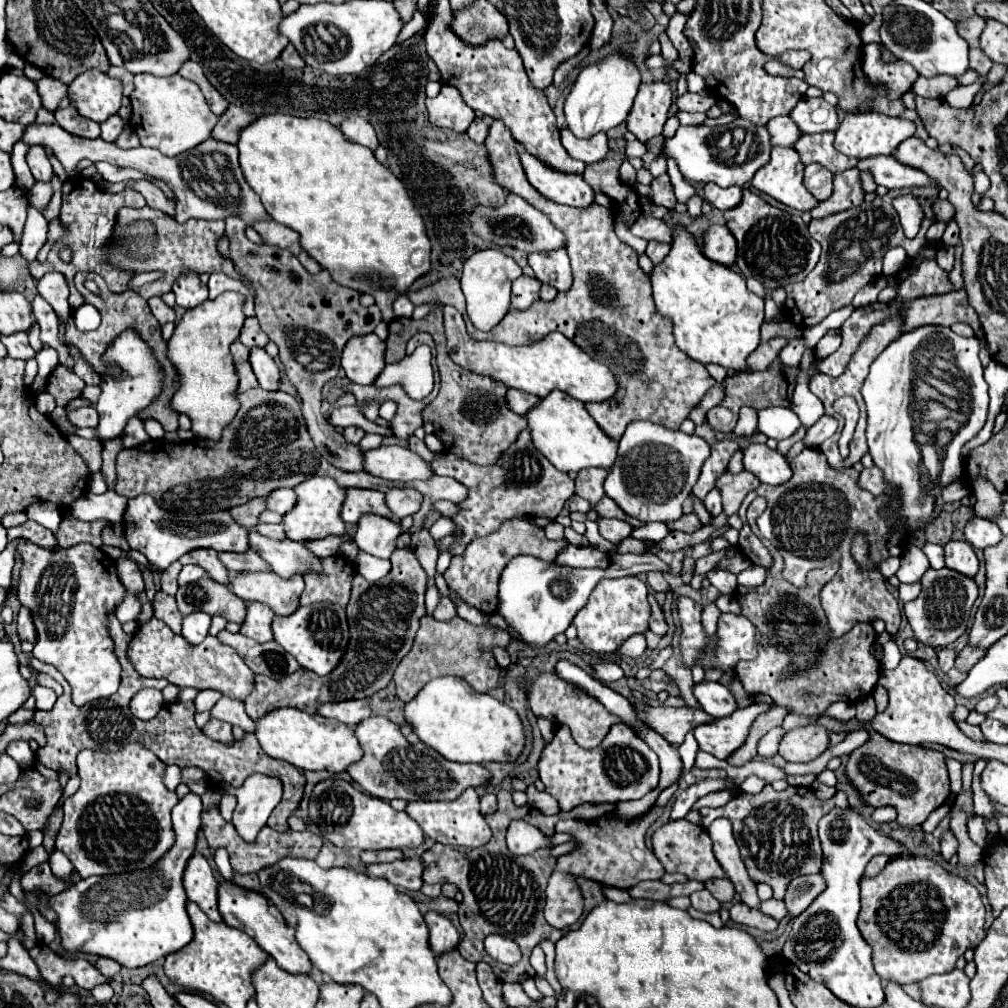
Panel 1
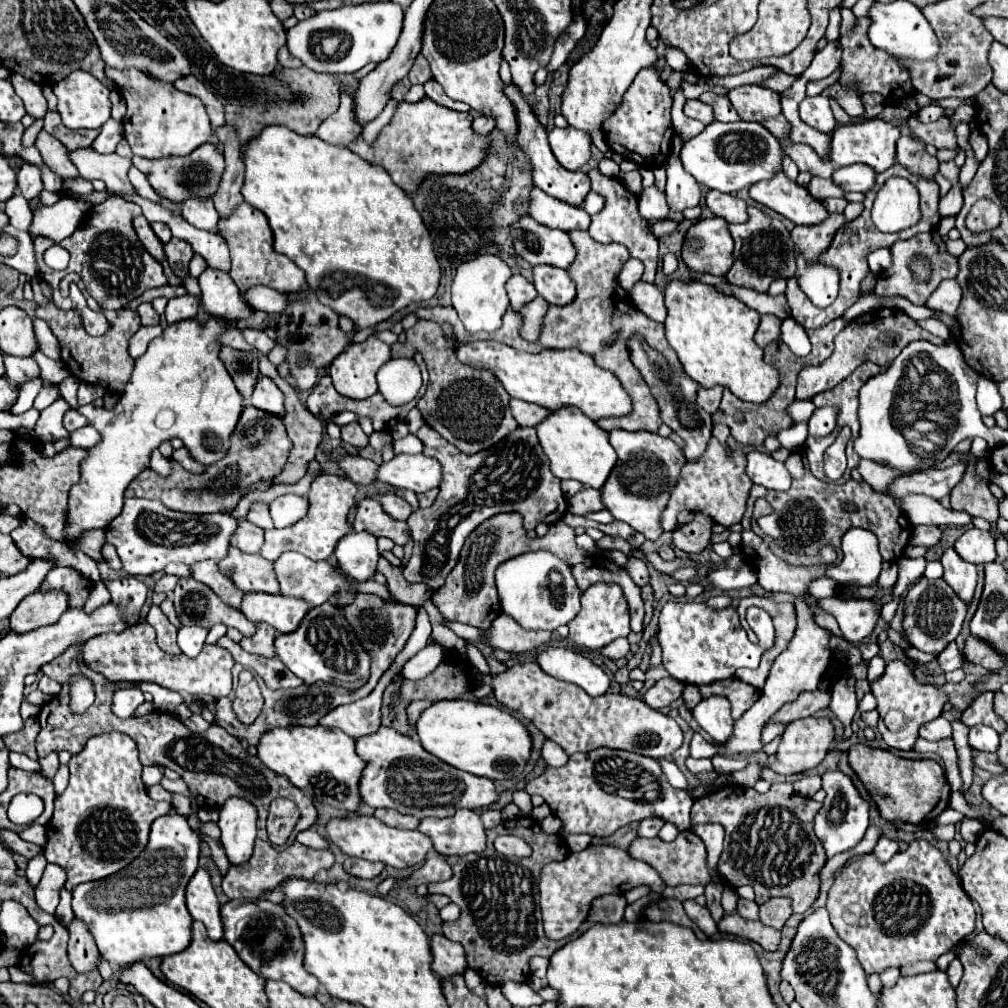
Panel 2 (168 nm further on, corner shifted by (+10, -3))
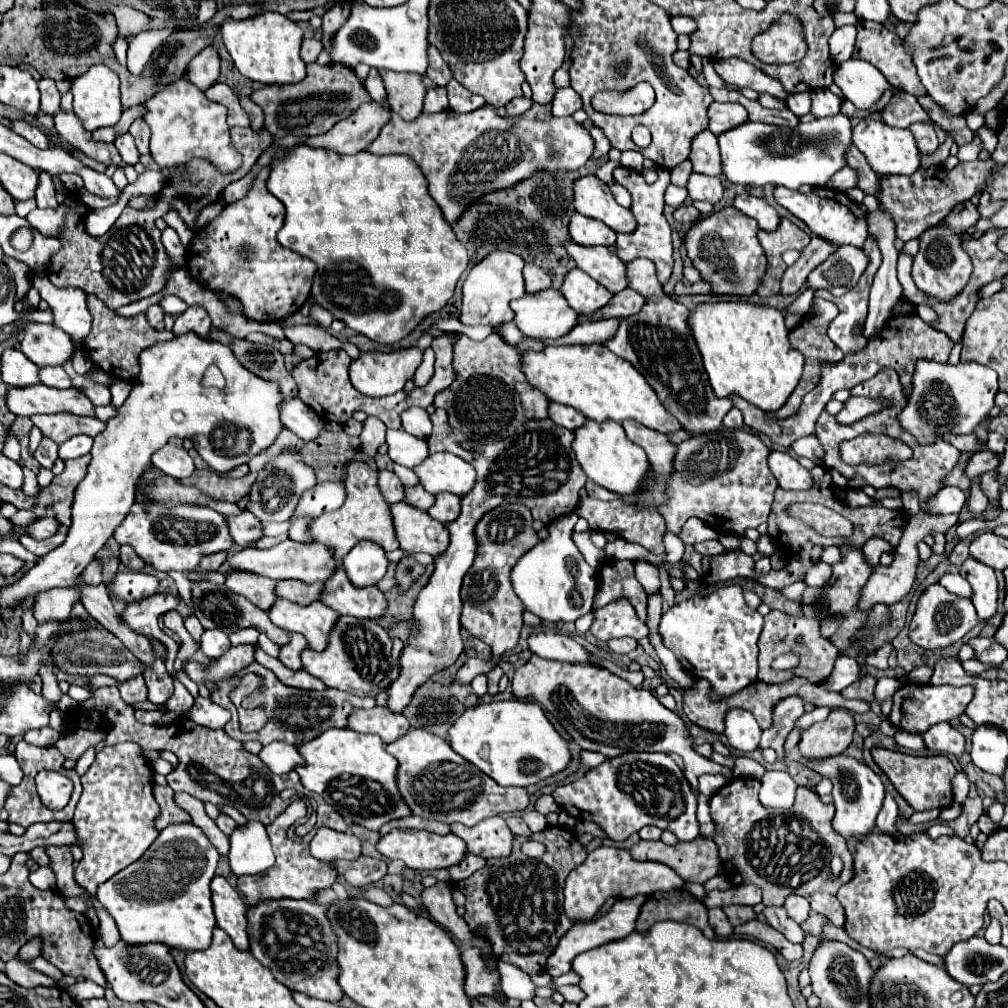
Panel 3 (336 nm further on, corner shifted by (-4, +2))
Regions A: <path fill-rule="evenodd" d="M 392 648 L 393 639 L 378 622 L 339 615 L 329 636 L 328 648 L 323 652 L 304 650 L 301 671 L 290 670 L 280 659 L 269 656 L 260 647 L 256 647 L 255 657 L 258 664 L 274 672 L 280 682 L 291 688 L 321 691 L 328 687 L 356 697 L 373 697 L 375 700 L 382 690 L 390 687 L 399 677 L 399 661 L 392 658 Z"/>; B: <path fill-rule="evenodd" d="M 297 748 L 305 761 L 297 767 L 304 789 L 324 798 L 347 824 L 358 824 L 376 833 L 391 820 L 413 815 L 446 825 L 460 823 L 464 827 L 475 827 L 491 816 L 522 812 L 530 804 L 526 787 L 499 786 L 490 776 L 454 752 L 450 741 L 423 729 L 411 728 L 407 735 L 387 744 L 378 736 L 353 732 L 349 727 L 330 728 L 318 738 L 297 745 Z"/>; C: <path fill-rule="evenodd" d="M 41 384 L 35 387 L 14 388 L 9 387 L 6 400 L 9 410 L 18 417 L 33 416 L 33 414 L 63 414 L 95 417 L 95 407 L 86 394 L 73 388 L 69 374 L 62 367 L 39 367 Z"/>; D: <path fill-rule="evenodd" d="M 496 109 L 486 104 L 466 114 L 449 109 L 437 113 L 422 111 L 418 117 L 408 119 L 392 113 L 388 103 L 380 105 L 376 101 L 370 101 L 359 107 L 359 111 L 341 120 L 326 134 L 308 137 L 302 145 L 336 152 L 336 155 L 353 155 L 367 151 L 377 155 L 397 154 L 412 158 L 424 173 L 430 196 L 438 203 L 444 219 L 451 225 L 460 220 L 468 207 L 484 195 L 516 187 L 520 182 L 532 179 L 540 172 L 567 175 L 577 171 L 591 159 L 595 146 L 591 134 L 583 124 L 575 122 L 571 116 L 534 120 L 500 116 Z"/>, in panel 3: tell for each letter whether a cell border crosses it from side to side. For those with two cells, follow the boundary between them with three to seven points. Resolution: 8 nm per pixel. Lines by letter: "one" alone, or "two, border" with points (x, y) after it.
A: two, border (302, 669), (317, 677), (326, 687)
B: two, border (387, 744), (385, 749), (398, 763), (396, 772), (397, 788), (413, 814)
C: two, border (41, 384), (43, 383), (58, 389), (72, 388)
D: two, border (391, 112), (375, 138), (365, 148), (366, 150)

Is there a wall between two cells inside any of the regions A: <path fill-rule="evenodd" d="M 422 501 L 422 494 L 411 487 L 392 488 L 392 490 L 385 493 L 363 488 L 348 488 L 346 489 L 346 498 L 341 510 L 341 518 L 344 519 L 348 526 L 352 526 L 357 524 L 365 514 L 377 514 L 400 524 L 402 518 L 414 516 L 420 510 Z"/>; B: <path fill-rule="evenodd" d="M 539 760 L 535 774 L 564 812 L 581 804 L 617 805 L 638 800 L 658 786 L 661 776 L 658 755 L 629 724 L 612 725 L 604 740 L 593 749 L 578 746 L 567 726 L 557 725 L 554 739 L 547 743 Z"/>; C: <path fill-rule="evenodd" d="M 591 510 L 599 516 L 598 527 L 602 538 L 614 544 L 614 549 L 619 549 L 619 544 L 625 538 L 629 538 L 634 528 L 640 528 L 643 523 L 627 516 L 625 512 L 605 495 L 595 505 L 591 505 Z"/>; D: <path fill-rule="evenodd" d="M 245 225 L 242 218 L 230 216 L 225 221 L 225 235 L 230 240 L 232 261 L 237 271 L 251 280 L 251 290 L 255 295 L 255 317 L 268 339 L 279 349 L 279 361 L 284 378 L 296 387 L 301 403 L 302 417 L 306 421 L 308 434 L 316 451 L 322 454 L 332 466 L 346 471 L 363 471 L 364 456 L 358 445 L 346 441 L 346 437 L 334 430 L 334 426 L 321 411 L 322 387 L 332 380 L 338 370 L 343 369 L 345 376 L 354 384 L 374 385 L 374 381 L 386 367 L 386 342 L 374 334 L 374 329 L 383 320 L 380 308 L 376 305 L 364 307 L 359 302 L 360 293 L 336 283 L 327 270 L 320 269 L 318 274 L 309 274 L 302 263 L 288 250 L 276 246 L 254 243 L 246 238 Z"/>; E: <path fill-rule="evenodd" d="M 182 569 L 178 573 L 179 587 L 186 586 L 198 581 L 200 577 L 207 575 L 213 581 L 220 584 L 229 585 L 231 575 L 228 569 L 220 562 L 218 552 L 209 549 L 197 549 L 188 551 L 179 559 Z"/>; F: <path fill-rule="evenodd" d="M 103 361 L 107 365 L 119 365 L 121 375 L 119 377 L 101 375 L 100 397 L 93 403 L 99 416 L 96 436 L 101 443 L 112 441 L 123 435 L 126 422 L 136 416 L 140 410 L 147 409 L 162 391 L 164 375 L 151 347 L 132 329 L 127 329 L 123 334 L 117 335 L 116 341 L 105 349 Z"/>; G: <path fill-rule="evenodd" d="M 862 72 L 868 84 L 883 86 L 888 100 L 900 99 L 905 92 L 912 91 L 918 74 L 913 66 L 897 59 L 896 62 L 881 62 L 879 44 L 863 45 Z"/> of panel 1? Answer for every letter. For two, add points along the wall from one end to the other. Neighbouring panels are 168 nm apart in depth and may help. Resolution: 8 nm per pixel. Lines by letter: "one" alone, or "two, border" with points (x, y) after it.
A: two, border (385, 493), (385, 504), (396, 516), (401, 518)
B: one
C: two, border (599, 517), (623, 519), (634, 527)
D: two, border (373, 333), (368, 332), (363, 335), (354, 335), (345, 344), (340, 356), (341, 368)
E: two, border (183, 565), (198, 565), (207, 574)
F: one
G: one

